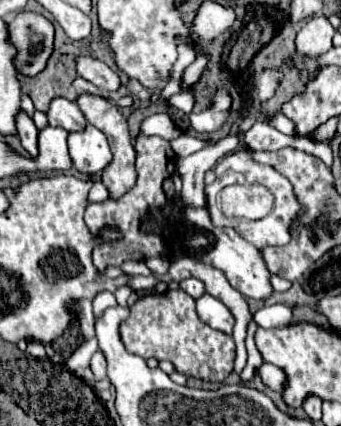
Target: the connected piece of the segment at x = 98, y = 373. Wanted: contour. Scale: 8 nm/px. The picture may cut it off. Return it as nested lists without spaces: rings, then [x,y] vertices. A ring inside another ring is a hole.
[[[97,350],[91,358],[91,370],[93,370],[94,380],[103,380],[107,378],[107,360],[101,350]]]

